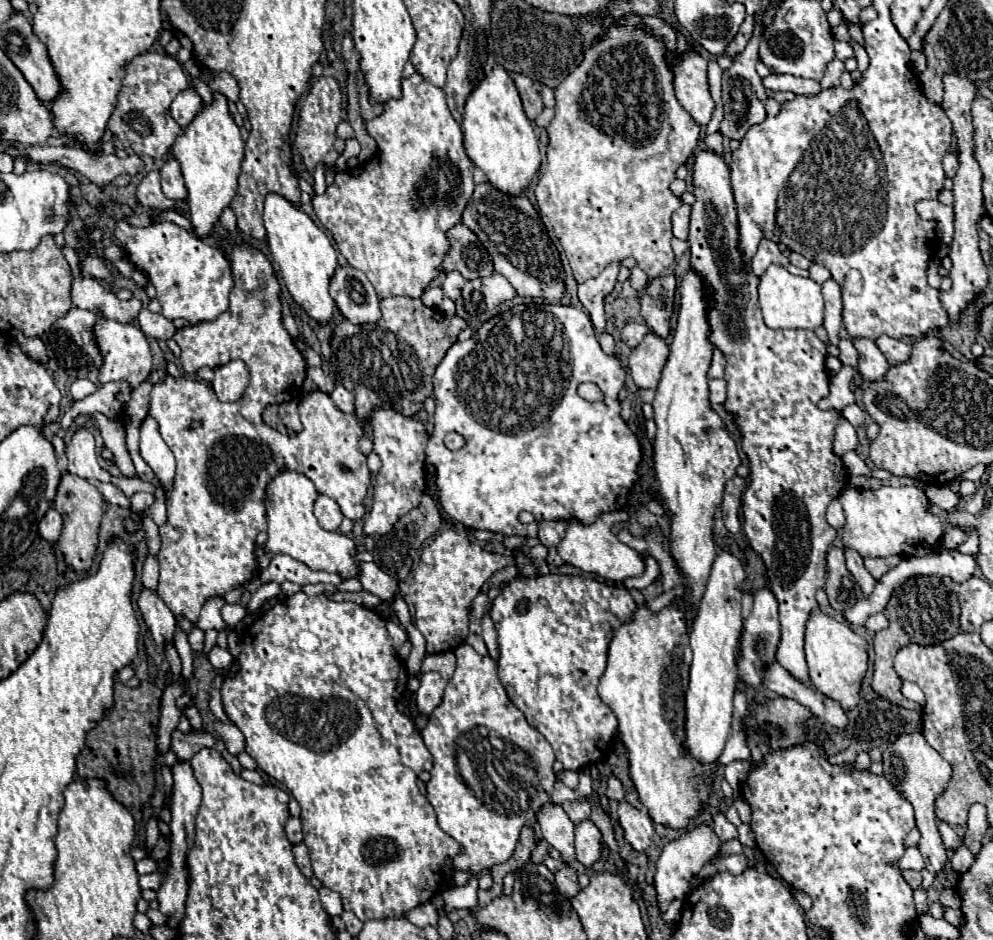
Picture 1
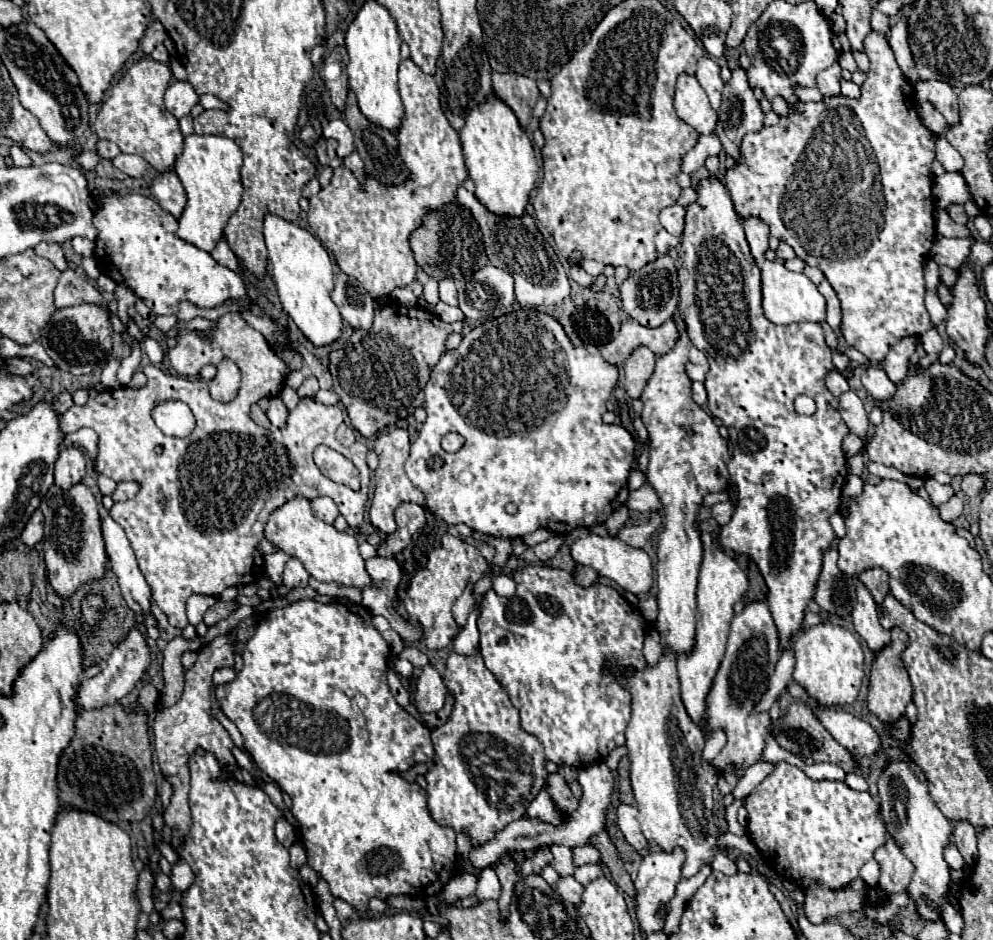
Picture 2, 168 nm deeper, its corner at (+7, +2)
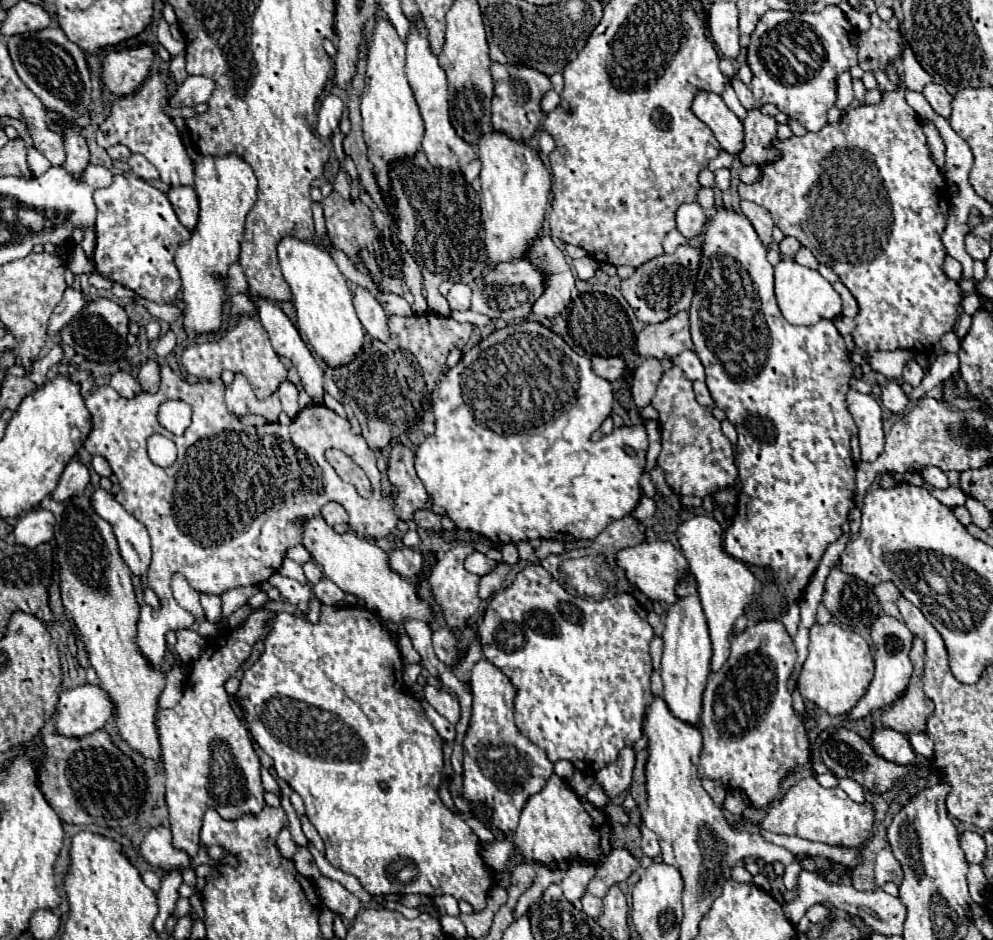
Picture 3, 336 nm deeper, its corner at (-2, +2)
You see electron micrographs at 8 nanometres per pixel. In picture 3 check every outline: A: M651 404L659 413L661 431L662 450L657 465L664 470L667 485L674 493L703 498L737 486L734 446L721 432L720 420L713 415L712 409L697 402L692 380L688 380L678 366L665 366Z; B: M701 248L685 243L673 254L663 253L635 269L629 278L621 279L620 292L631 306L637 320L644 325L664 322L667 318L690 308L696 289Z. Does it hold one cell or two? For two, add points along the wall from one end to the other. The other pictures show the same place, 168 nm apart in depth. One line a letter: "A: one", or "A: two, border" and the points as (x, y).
A: one
B: one

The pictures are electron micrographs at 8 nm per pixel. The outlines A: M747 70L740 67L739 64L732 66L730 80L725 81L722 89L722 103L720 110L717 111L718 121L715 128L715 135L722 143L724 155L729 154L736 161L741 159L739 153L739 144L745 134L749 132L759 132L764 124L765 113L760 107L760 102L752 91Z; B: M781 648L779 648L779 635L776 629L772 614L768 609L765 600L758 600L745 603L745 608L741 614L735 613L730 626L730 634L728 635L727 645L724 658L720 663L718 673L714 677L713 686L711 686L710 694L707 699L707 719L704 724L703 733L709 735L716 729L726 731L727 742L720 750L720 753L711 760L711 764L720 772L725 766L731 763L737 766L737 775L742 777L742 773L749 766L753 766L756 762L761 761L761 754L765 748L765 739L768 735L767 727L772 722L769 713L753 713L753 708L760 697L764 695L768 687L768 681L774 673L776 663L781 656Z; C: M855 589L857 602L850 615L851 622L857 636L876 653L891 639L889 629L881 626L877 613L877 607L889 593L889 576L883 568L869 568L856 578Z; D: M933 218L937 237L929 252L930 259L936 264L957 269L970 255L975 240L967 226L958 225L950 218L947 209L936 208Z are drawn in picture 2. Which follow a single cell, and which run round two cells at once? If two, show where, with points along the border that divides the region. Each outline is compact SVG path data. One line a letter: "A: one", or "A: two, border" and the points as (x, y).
A: one
B: one
C: two, border (856, 580), (858, 579), (865, 586), (878, 605)
D: two, border (937, 235), (944, 235), (946, 237), (970, 236)

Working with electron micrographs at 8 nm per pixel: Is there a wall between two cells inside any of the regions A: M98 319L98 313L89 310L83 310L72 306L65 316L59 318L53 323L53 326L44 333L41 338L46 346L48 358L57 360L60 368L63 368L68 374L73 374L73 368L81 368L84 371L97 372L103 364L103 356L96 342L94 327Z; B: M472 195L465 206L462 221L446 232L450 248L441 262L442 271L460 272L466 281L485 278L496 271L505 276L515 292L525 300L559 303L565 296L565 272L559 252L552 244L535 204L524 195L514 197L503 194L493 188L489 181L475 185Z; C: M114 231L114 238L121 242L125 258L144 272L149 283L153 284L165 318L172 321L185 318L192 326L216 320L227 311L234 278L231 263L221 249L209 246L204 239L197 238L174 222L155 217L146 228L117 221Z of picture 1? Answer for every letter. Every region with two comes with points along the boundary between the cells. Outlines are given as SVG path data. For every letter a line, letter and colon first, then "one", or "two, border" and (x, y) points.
A: one
B: two, border (462, 220), (483, 244), (490, 255), (494, 270)
C: one

